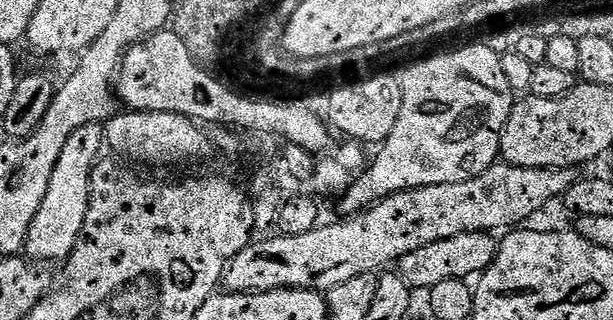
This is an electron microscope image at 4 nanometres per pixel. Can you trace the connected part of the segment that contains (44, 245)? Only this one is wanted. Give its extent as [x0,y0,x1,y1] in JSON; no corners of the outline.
[25,123,106,262]

